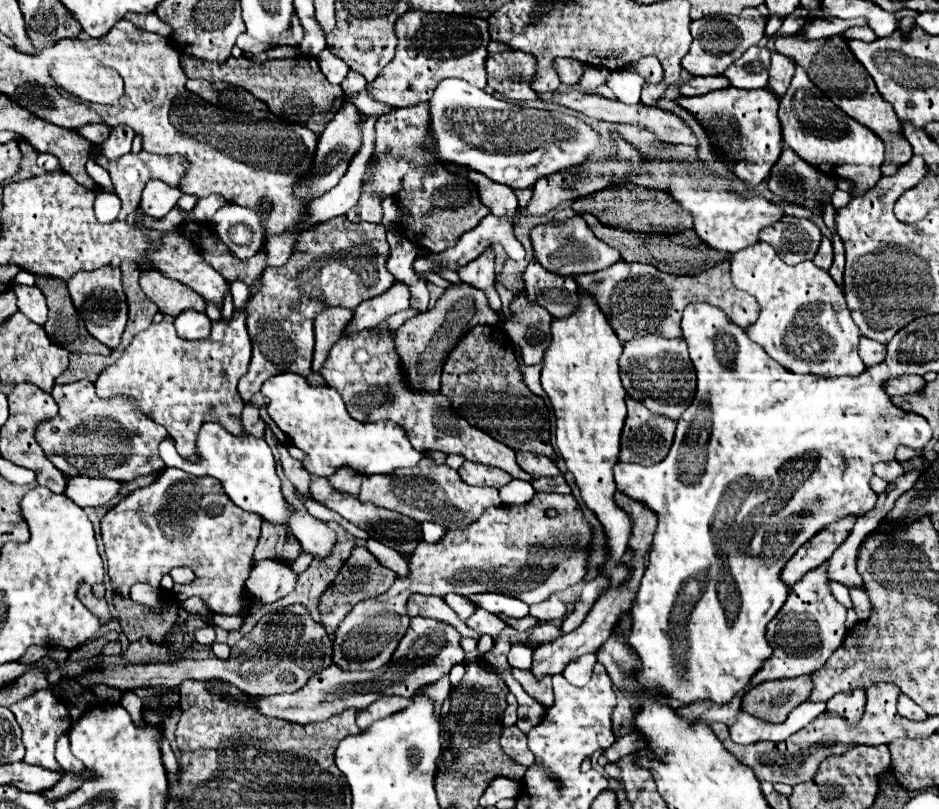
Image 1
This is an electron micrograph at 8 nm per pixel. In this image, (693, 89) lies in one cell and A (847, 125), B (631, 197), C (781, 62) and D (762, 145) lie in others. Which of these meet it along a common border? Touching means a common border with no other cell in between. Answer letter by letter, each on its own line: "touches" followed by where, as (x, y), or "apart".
A: apart
B: apart
C: apart
D: touches (704, 94)

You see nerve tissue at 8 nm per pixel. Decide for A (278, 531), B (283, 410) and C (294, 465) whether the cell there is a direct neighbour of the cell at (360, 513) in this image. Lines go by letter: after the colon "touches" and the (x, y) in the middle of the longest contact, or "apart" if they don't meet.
A: apart
B: touches (319, 476)
C: touches (308, 488)

